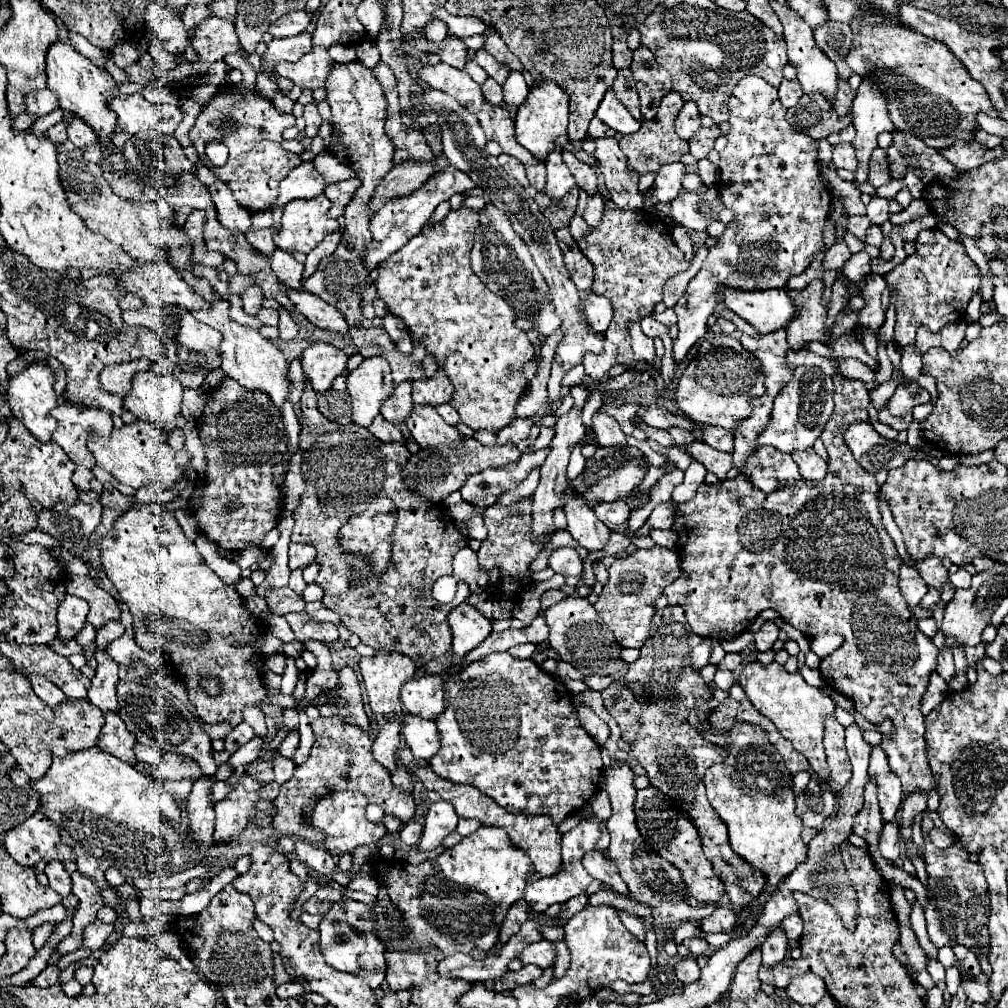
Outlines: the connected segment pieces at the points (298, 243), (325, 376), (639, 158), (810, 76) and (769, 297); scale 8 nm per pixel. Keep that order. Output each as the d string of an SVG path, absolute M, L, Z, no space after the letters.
M318 195L312 199L296 199L284 207L282 227L274 233L274 243L284 251L296 249L310 253L328 233L338 229L338 221L328 217L330 199Z
M312 343L302 353L302 369L312 379L314 391L326 391L332 381L346 371L348 357L342 349L328 343Z
M670 91L662 101L660 101L660 107L658 107L658 113L652 121L642 121L642 127L636 131L636 133L630 133L630 135L622 135L620 139L620 149L624 151L626 159L628 159L628 167L638 171L638 173L648 173L648 171L658 171L662 165L666 163L674 163L674 161L680 161L682 155L686 155L690 151L690 145L688 141L680 139L674 131L674 121L680 113L684 105L684 99L676 93L676 91Z
M772 3L772 9L776 11L778 19L784 25L784 41L788 45L788 59L790 59L790 65L798 71L798 81L800 81L804 93L806 95L822 95L832 105L834 95L836 95L836 83L838 83L836 67L834 67L832 59L828 59L824 55L824 51L816 45L808 23L794 9L780 5L780 3Z
M786 289L722 291L726 305L760 333L774 333L796 319L798 307Z

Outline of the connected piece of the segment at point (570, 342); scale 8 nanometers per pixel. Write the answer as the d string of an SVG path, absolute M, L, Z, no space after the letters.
M424 87L424 97L428 101L428 105L438 111L438 123L442 127L442 143L444 143L444 155L446 159L458 167L460 171L466 171L470 175L470 179L474 179L474 183L484 191L484 199L494 203L500 211L504 211L510 217L510 223L514 225L514 231L524 239L524 243L528 245L536 267L540 269L540 273L544 275L544 281L548 285L548 301L554 305L558 317L562 319L562 331L564 337L556 347L556 357L552 363L552 375L548 381L548 399L556 400L560 395L561 379L576 365L582 363L582 357L586 353L594 353L600 355L604 351L604 335L596 333L592 329L592 325L588 323L582 305L580 305L580 293L574 285L574 281L570 279L570 271L564 265L564 257L558 245L558 239L554 235L554 229L550 227L550 221L544 217L544 213L540 211L540 207L536 205L536 201L524 191L524 187L512 179L496 161L496 157L488 155L484 151L486 147L486 137L484 131L478 123L478 119L474 119L474 115L470 115L466 109L462 109L462 105L456 99L450 99L450 95L442 95L440 91L428 89Z

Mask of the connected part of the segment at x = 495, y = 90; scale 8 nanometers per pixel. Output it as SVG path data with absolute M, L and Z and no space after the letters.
M490 77L484 81L482 85L482 95L488 103L492 105L502 105L502 85L498 85L496 81L492 81Z

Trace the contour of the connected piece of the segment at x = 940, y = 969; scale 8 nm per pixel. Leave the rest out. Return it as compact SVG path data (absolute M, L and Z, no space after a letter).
M930 959L930 963L928 963L928 973L930 973L932 979L936 981L936 987L938 987L940 991L946 991L946 981L944 981L946 969L944 969L944 965L942 965L938 959Z

